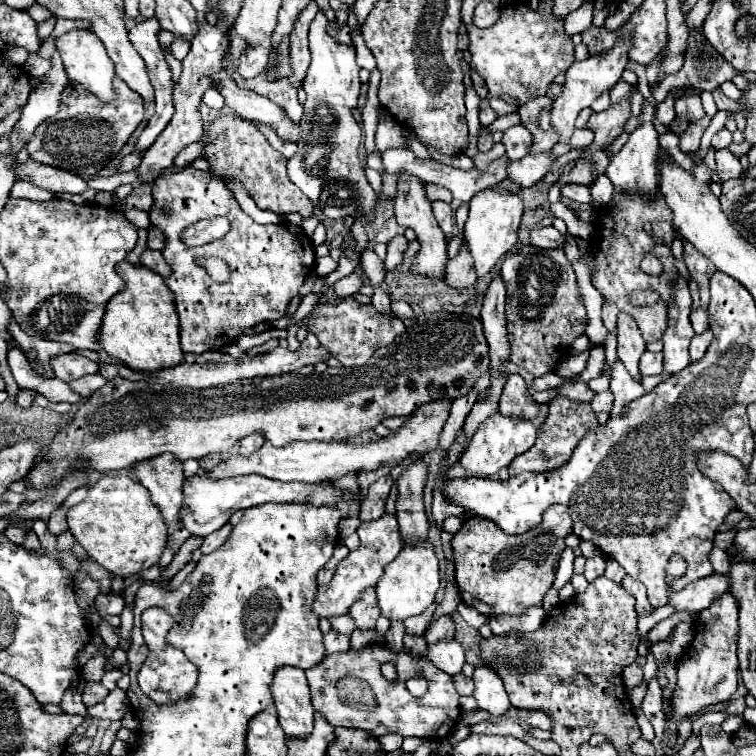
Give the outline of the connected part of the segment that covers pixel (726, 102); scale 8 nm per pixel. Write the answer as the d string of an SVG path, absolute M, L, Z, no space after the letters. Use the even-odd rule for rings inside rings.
M717 87L717 89L713 89L711 91L711 95L713 95L713 99L715 99L715 105L719 110L728 110L728 111L740 111L745 118L748 118L750 112L736 102L731 101L731 99L727 99L723 93L721 93L721 87Z

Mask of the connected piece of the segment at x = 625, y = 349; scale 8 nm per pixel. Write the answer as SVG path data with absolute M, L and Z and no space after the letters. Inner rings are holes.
M619 313L619 321L617 321L617 353L619 353L619 361L627 367L627 371L631 373L631 377L635 381L641 381L641 373L639 373L639 359L645 351L645 341L639 333L637 323L633 321L633 317Z

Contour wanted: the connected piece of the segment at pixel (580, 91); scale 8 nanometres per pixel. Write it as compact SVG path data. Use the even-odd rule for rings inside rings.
M617 43L617 47L613 51L609 51L609 55L605 55L601 59L589 57L589 59L585 59L581 63L573 63L567 69L567 79L565 79L563 93L553 101L553 107L551 107L551 129L559 135L559 143L569 143L579 111L585 109L585 107L591 107L591 103L601 93L613 89L617 85L617 81L621 79L621 73L625 69L625 65L627 65L625 43Z

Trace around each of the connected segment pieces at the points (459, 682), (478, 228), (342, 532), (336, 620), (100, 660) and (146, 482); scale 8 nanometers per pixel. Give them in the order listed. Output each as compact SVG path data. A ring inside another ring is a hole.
M457 675L457 677L453 677L453 681L455 681L455 687L457 687L457 693L459 695L473 695L475 685L473 685L473 681L469 677Z
M485 189L479 191L471 201L469 201L469 219L465 223L463 229L463 239L469 247L469 253L475 261L475 271L477 271L477 279L481 279L483 275L487 275L493 265L505 255L509 253L515 243L517 243L517 229L519 229L519 221L523 215L523 201L517 195L511 195L507 191L499 191L499 189Z
M349 517L339 523L339 539L343 540L345 537L355 533L360 526L361 521L358 517Z
M331 617L329 623L331 623L331 627L333 627L337 633L347 635L347 637L355 631L355 623L353 623L353 619L349 619L349 617Z
M97 653L91 661L85 663L85 671L83 671L85 679L87 681L101 681L101 677L105 673L105 663L107 663L107 659L101 653Z
M157 455L157 459L147 459L133 469L139 483L151 493L151 501L161 509L169 535L173 535L181 525L185 483L183 463L173 459L173 455Z

